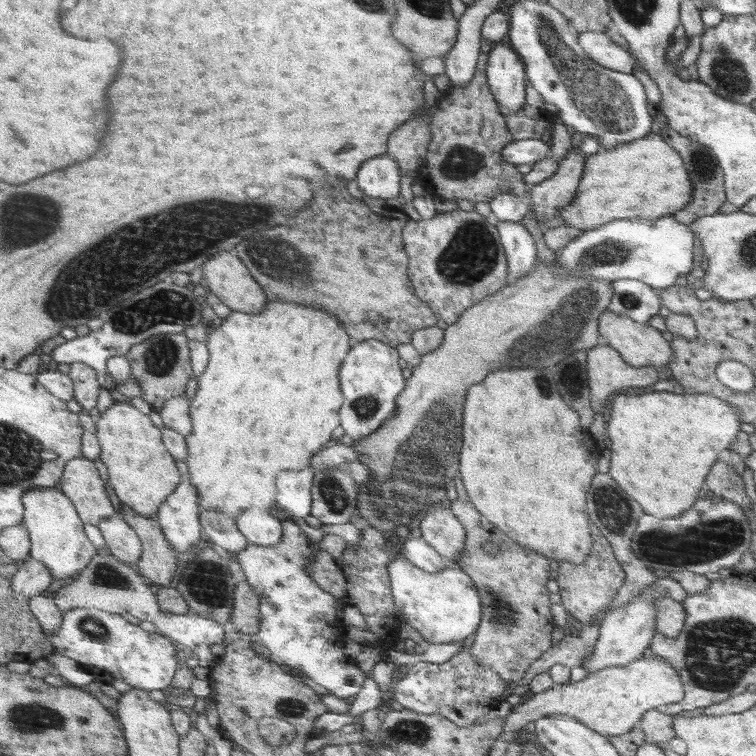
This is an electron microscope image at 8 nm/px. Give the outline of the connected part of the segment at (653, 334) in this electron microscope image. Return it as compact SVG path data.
M604 310L600 314L599 335L600 339L608 346L619 351L622 357L632 366L642 368L642 366L656 366L656 369L662 369L662 366L668 367L672 362L675 351L672 350L671 342L664 339L661 332L655 327L647 326L631 320L622 314L612 314L610 310Z

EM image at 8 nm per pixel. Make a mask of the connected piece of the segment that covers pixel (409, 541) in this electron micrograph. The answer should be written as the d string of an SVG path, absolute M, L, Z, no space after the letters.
M418 533L404 538L402 545L406 559L410 559L414 565L428 573L439 573L448 566L436 549L432 548Z

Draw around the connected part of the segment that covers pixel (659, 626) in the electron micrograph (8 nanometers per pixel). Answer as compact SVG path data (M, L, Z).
M658 597L656 600L656 632L668 638L676 638L687 620L687 610L682 602L671 597Z

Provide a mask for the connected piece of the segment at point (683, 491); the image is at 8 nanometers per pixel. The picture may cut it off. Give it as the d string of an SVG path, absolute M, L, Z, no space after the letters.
M653 391L640 395L619 395L607 412L607 433L610 436L610 472L620 488L630 494L646 514L672 518L688 510L704 484L706 474L722 450L728 450L740 434L740 411L732 403L709 394L676 394Z

